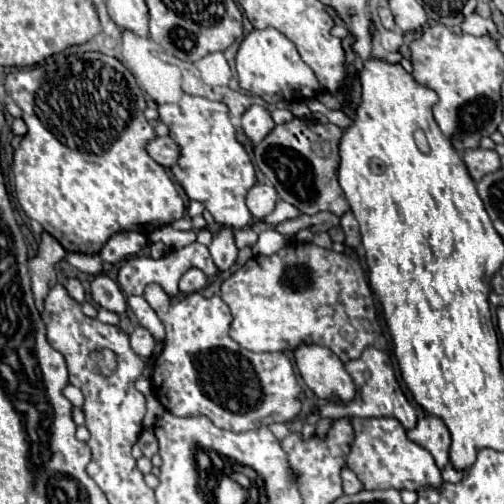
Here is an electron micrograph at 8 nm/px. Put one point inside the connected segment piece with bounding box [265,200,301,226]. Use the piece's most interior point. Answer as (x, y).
(283, 212)

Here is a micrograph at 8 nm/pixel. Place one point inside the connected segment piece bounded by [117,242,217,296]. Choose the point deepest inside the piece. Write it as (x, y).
(137, 272)

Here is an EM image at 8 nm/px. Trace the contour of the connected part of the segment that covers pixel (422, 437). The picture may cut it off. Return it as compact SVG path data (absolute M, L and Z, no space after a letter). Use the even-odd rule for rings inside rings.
M425 414L419 418L417 426L413 430L407 430L409 440L423 446L431 456L435 458L435 464L439 468L445 468L449 464L449 446L451 446L451 434L445 428L443 420L431 414Z

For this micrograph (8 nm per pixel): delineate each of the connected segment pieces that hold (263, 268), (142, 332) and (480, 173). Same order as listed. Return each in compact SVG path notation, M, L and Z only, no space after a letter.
M291 242L273 256L251 258L221 284L221 298L233 312L231 338L251 352L285 352L301 344L319 344L335 352L343 362L361 356L363 348L375 346L385 350L385 336L377 324L373 292L365 280L365 272L355 256L319 248L311 242Z
M137 326L131 334L131 348L135 354L139 354L143 360L151 358L153 348L155 348L155 338L151 336L151 332L143 326Z
M475 148L463 154L463 162L467 166L469 176L479 182L483 176L495 172L501 168L501 158L495 150L485 150L485 148Z

